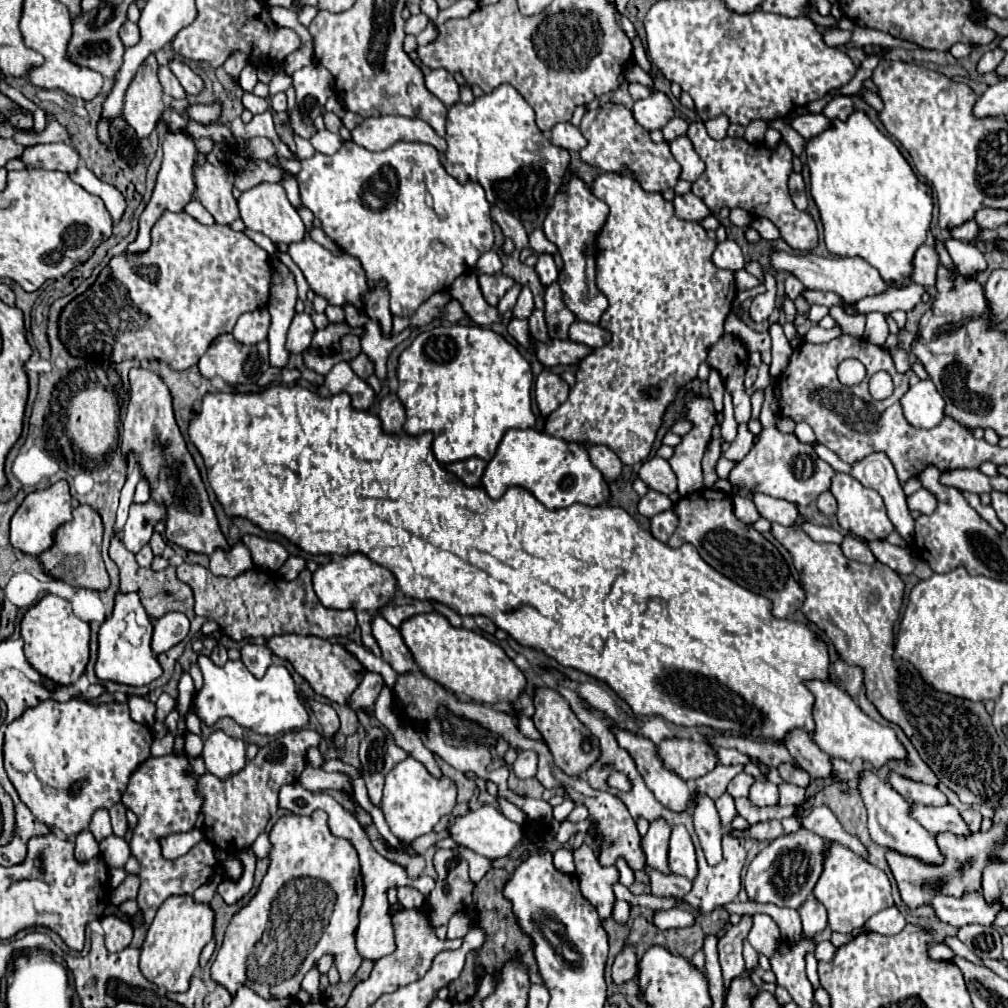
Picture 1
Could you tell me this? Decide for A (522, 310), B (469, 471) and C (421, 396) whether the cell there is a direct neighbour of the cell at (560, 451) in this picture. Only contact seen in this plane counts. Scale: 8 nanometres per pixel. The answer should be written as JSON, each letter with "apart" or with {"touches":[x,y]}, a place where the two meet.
{"A":"apart","B":{"touches":[483,473]},"C":{"touches":[503,437]}}

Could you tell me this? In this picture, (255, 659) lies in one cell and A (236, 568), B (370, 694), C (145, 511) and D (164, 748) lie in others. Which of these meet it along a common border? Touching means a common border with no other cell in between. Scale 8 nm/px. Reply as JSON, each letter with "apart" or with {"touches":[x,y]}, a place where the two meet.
{"A":"apart","B":"apart","C":"apart","D":"apart"}

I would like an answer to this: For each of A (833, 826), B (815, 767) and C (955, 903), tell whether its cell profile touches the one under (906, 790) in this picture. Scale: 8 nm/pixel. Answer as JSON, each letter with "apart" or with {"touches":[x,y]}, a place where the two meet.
{"A":"apart","B":"apart","C":"apart"}

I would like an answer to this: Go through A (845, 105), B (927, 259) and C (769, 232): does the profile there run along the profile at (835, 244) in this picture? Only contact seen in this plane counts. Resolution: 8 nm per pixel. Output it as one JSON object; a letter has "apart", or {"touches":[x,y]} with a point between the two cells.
{"A":{"touches":[844,120]},"B":{"touches":[912,262]},"C":"apart"}

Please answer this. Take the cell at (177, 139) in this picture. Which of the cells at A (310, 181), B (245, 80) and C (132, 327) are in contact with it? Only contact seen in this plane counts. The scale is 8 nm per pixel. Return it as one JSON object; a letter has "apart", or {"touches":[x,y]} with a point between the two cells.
{"A":"apart","B":"apart","C":{"touches":[151,229]}}

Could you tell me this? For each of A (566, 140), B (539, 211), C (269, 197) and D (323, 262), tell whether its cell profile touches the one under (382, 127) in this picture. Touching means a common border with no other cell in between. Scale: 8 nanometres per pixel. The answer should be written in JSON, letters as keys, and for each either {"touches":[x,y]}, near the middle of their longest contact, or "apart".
{"A":"apart","B":{"touches":[446,145]},"C":"apart","D":"apart"}

